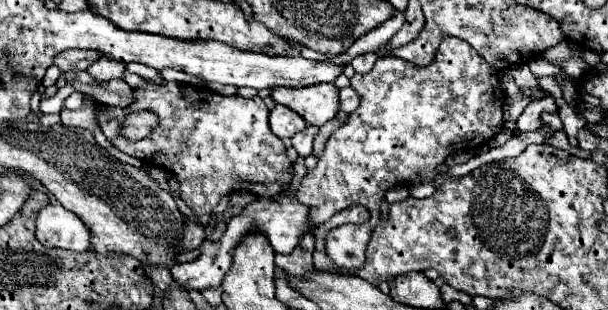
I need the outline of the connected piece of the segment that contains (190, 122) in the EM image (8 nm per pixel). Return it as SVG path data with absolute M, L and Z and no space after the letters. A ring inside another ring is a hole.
M150 82L144 88L134 90L134 102L128 108L110 108L110 106L98 106L96 118L102 126L102 132L106 138L124 154L136 156L142 162L148 162L152 166L160 166L170 170L180 180L180 198L196 212L198 220L196 223L186 218L184 220L184 250L194 250L206 239L204 226L210 222L212 210L220 204L222 196L232 192L250 192L254 196L274 196L288 188L292 176L294 176L294 164L286 156L284 142L272 134L268 126L268 108L262 102L262 98L242 98L242 96L220 96L206 88L192 88L188 84L168 82L164 86ZM140 110L154 110L160 118L158 128L142 138L142 140L128 140L120 134L120 120L124 120L130 112Z

